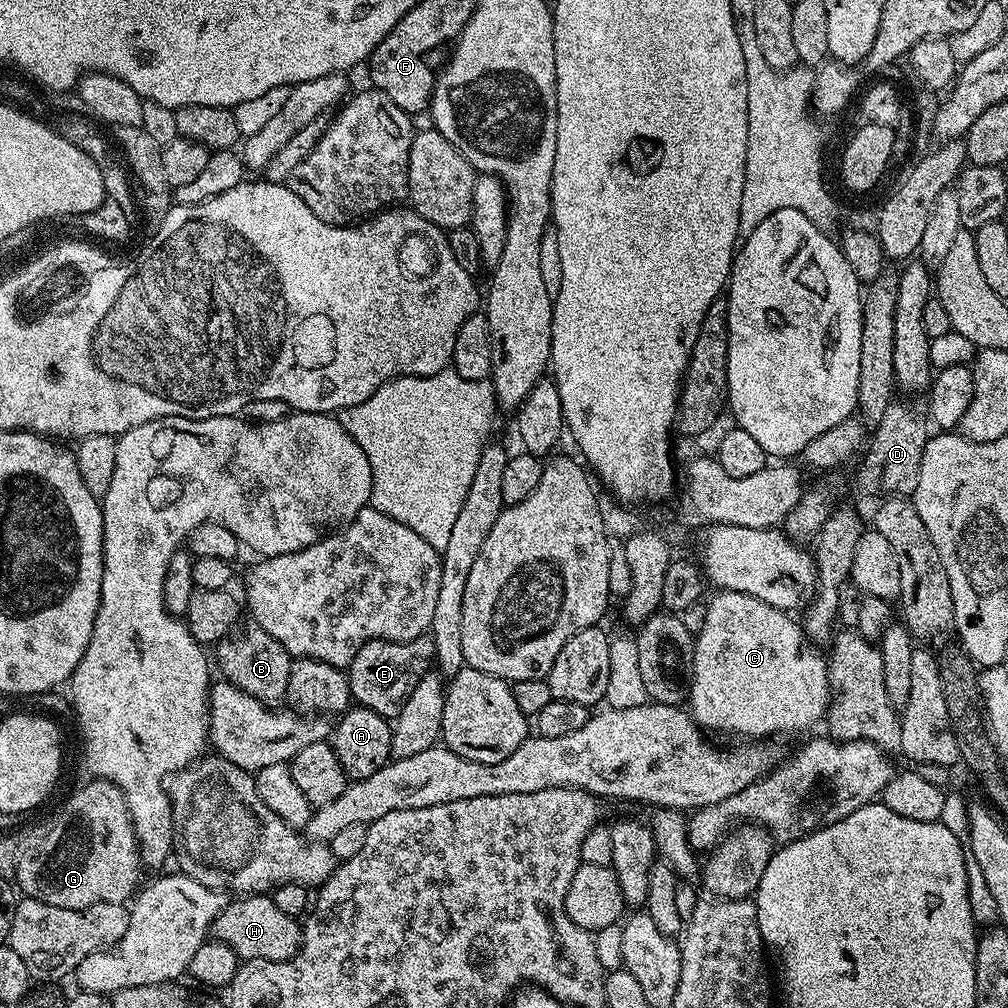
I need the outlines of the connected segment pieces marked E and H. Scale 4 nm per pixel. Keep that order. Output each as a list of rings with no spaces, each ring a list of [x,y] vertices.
[[[425,634],[413,640],[367,640],[348,665],[346,675],[352,691],[352,700],[361,708],[374,710],[374,714],[395,718],[400,707],[408,701],[408,695],[433,667],[436,659],[431,635]]]
[[[248,894],[225,903],[224,909],[216,915],[212,923],[211,935],[223,944],[229,944],[241,961],[249,960],[288,960],[300,949],[302,924],[295,916],[282,914],[274,906],[271,895]]]

